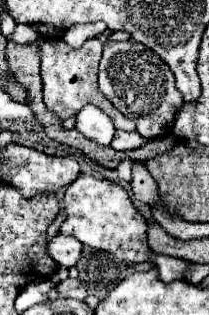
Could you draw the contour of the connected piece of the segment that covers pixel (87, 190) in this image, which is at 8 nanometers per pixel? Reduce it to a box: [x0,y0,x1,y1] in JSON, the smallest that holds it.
[61,175,189,283]

